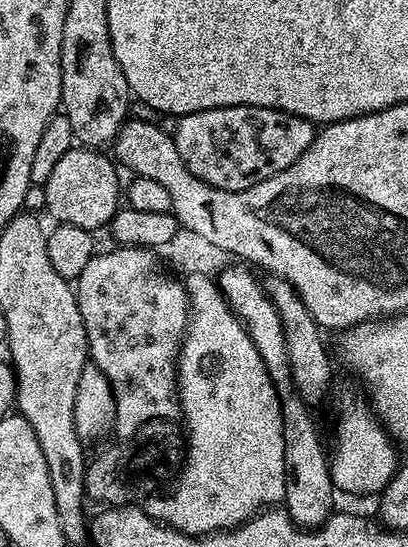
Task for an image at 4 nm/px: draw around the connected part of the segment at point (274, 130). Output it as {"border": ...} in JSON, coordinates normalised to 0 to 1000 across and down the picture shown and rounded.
{"border":[[[561,194],[559,197],[493,201],[461,212],[436,214],[431,227],[439,229],[424,234],[429,265],[444,289],[453,289],[453,303],[463,303],[463,311],[473,311],[473,318],[483,318],[493,333],[564,351],[600,347],[718,303],[718,296],[728,296],[728,289],[738,289],[738,282],[757,274],[777,239],[775,229],[735,212],[721,212],[676,197],[623,197],[620,194]]]}

